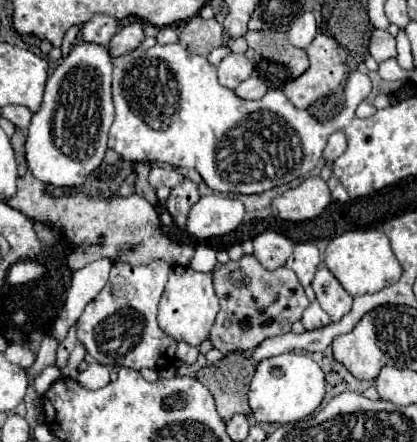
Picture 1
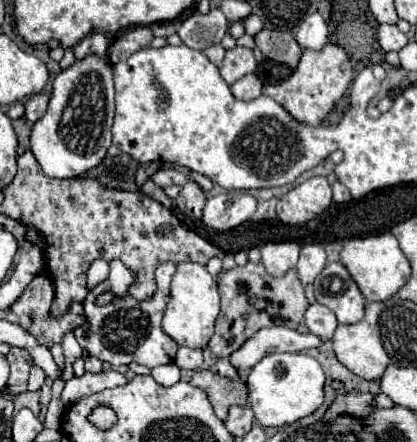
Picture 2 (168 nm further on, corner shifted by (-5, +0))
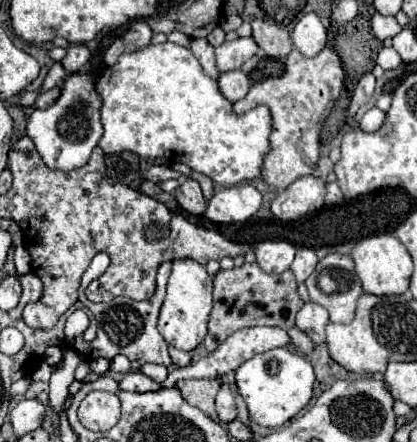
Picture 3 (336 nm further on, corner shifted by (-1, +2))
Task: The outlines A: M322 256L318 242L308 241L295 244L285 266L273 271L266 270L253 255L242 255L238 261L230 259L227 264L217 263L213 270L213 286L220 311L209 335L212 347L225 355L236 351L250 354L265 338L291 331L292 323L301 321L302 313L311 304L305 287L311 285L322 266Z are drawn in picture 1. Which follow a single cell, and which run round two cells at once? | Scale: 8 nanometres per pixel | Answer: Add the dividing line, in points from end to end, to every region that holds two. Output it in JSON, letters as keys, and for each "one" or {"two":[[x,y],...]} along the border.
{"A":{"two":[[285,264],[296,276],[304,287]]}}

